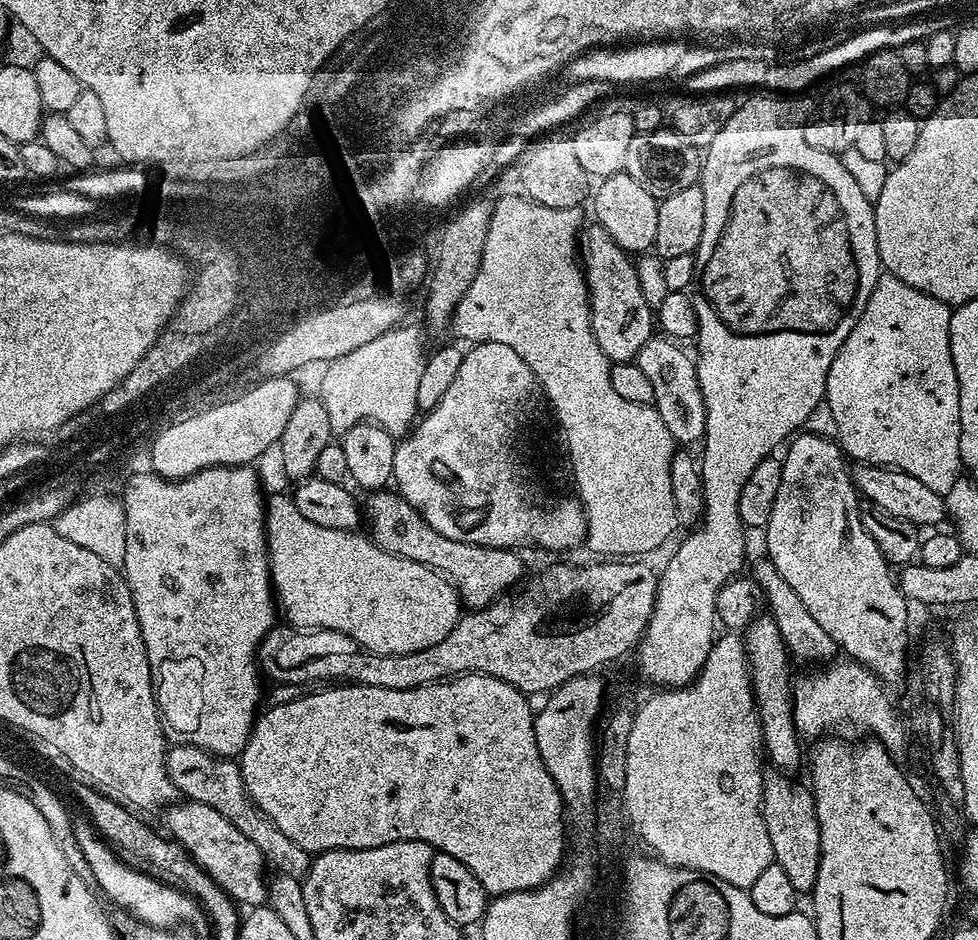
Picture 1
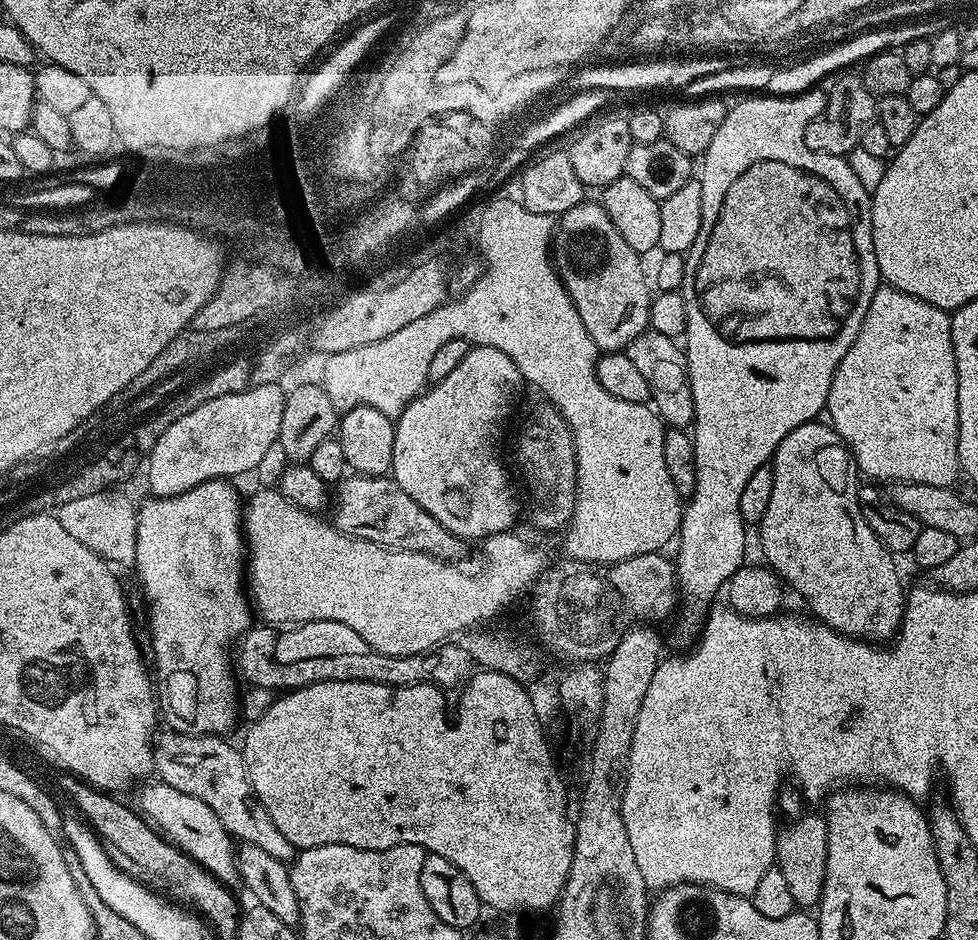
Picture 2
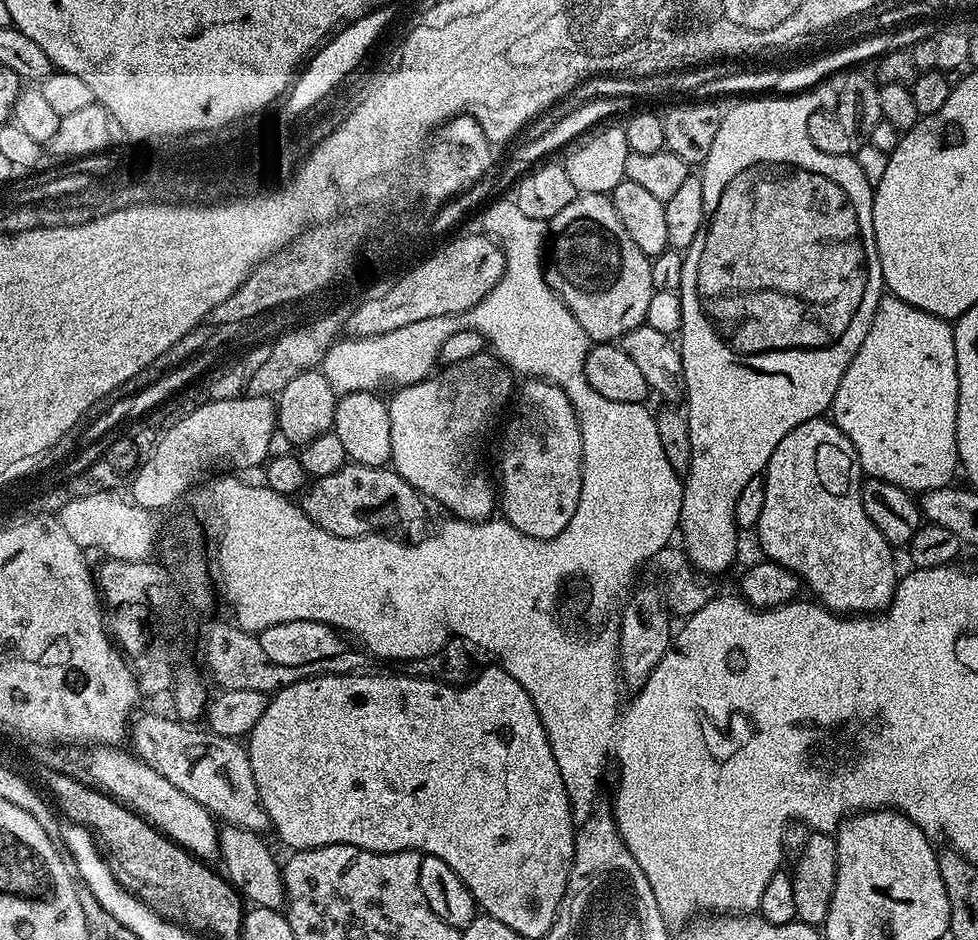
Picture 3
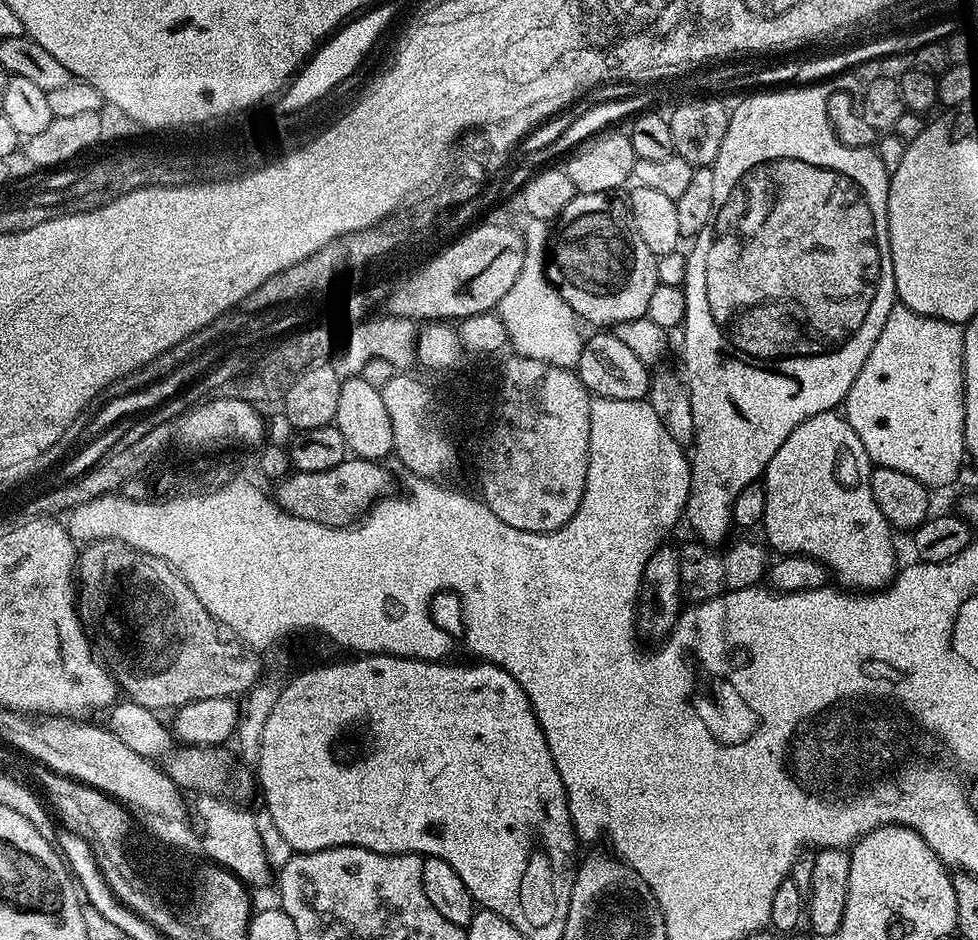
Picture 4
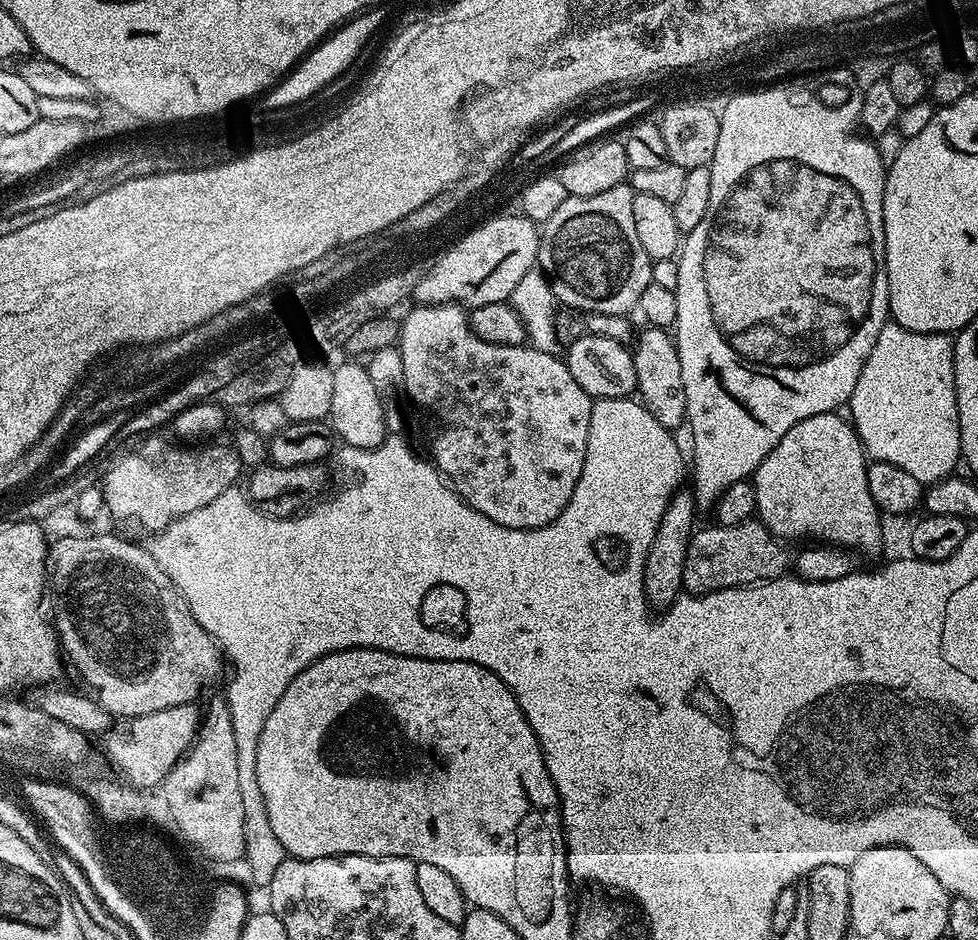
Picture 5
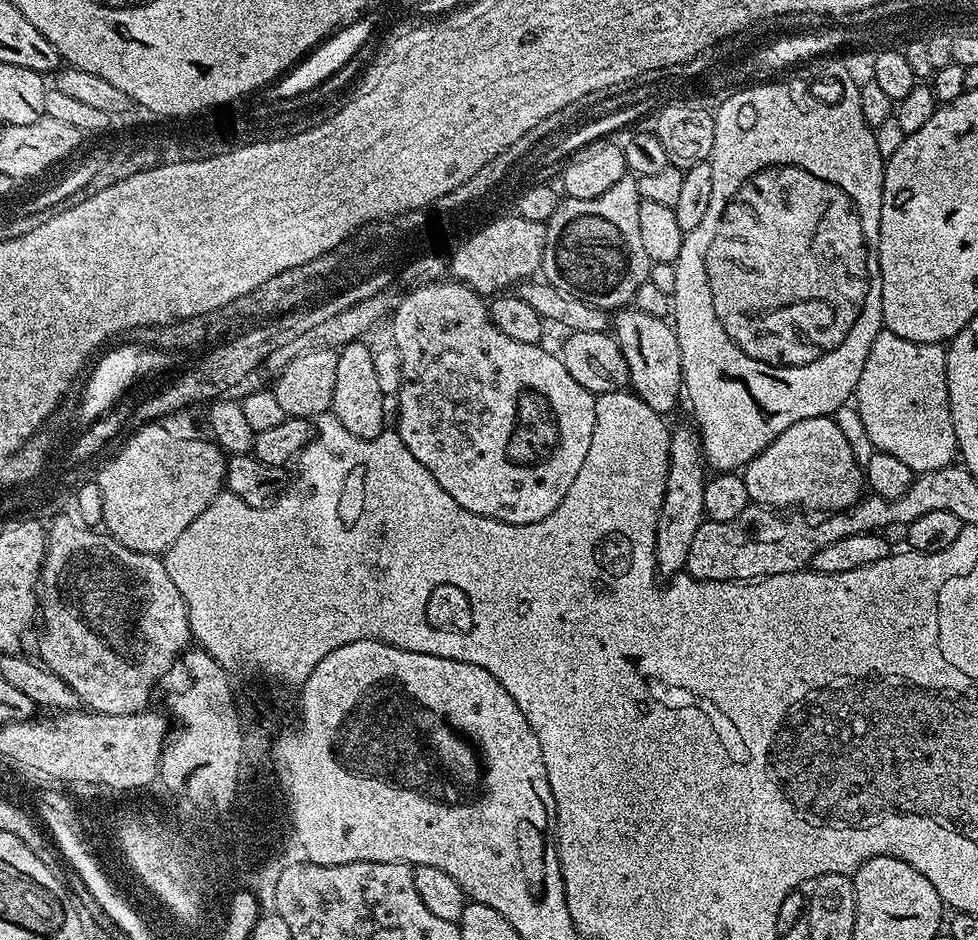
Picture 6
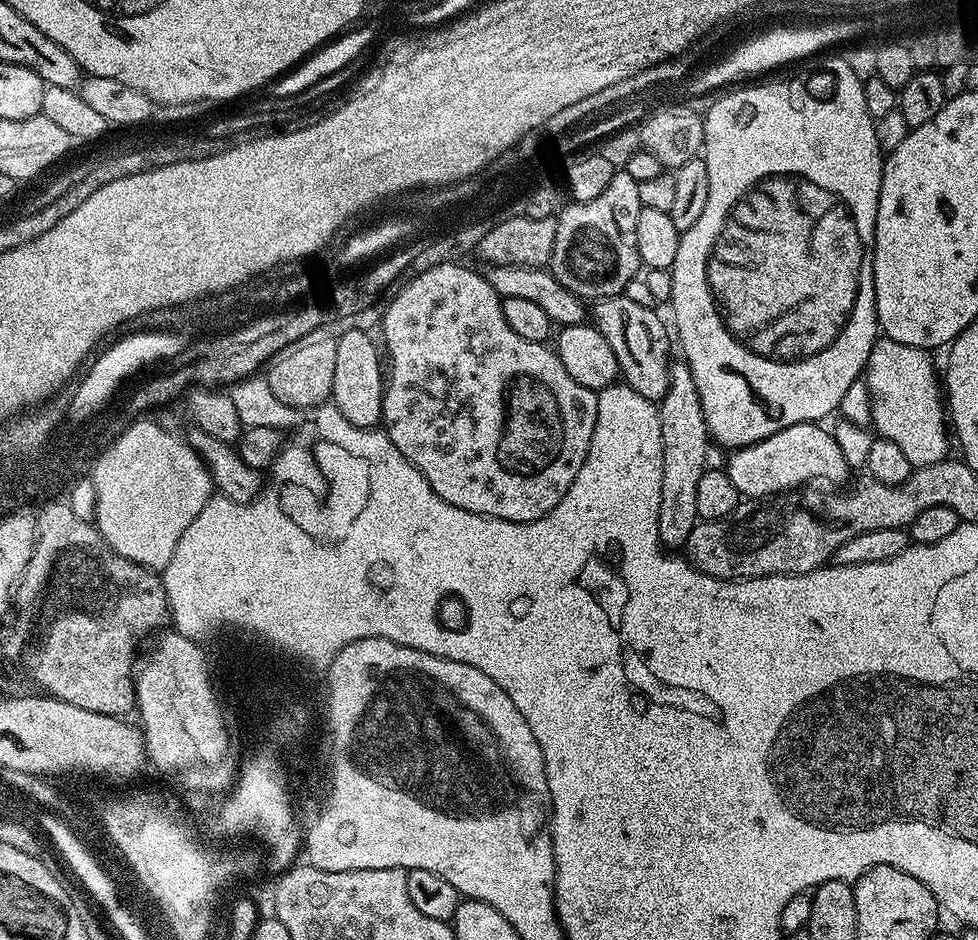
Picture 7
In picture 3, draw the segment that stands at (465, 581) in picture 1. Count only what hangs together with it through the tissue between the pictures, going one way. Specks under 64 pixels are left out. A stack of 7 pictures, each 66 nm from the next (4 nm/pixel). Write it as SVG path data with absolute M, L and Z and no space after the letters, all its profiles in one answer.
M349 462L334 474L315 477L303 489L298 503L310 522L338 538L384 534L389 530L408 538L420 538L426 532L423 508L425 497L391 466L379 468Z

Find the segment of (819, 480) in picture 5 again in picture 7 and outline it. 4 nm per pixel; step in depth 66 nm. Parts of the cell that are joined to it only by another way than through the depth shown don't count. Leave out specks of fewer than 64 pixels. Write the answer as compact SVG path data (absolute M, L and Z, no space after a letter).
M813 422L811 424L795 424L794 426L786 426L782 430L778 430L778 434L770 434L770 438L766 438L765 440L759 440L756 444L751 444L750 446L746 446L745 448L738 448L735 449L731 453L732 456L728 460L728 464L726 463L726 471L728 477L730 478L730 482L734 482L734 486L738 486L738 490L742 493L745 497L748 498L763 498L766 496L774 496L781 492L791 492L793 490L799 490L805 486L811 485L813 482L820 482L816 480L825 480L825 485L828 486L840 486L845 483L843 482L844 479L848 476L848 460L844 457L844 448L842 445L839 444L838 441L835 440L834 437L831 436L830 433L827 432L826 429L820 428L824 427L821 426L819 423Z

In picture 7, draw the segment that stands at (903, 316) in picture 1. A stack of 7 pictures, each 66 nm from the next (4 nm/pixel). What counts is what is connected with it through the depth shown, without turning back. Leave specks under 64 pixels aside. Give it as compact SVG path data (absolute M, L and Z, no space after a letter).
M887 338L877 339L868 359L866 383L870 402L872 403L873 429L877 428L883 439L895 442L902 449L902 454L910 458L913 469L925 468L934 462L945 459L948 452L948 436L950 440L950 424L946 419L946 404L942 399L942 384L938 379L938 368L932 365L932 360L923 348L906 346L902 342L894 342Z

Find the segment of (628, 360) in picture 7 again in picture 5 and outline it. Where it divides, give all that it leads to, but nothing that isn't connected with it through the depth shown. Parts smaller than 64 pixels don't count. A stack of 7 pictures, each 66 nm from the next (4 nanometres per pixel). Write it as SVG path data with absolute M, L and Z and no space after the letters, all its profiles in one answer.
M651 326L643 329L645 332L635 337L634 347L631 349L634 358L634 374L636 375L636 392L638 399L662 426L669 430L676 430L679 424L685 423L686 386L682 382L682 362L678 362L678 350L675 339L665 329Z

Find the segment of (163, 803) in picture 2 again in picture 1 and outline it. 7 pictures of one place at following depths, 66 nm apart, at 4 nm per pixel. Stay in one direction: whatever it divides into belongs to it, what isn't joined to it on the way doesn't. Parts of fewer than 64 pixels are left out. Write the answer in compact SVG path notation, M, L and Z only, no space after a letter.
M193 800L180 803L184 804L176 802L167 809L171 839L181 844L237 905L244 902L263 905L268 899L268 885L264 876L266 861L262 850L258 850L258 846L254 846L254 842L250 842L250 838L246 838L246 834L242 834L234 822L222 818L218 810L210 810L210 806Z

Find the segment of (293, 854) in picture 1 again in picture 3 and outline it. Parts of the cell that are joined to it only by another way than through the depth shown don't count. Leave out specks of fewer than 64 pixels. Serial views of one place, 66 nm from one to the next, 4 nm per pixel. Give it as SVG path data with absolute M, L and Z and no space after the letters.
M142 712L131 721L130 744L132 740L132 746L130 748L135 755L146 762L146 766L158 770L162 778L178 786L182 794L190 794L194 802L202 802L202 806L206 806L206 810L211 812L217 821L259 834L269 831L268 815L262 806L262 798L258 794L258 782L254 782L254 770L250 770L248 749L239 739L219 736L203 727L196 728L200 726L189 726L171 715L168 717L159 716L156 712Z

